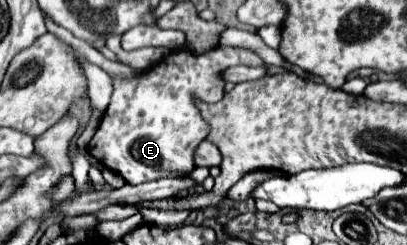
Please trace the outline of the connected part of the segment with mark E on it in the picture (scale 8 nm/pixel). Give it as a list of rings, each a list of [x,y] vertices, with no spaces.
[[[217,45],[199,57],[183,49],[183,51],[169,53],[159,65],[155,65],[149,71],[143,71],[141,75],[135,75],[129,79],[113,79],[113,87],[115,87],[113,101],[109,103],[99,129],[95,131],[93,139],[87,145],[91,157],[95,157],[105,167],[119,173],[131,185],[139,185],[139,183],[155,181],[163,177],[181,177],[193,171],[195,169],[193,153],[197,145],[207,137],[207,123],[203,121],[195,105],[195,99],[219,101],[223,97],[223,85],[225,85],[225,81],[221,79],[221,73],[223,69],[233,65],[257,67],[257,65],[263,65],[263,59],[257,53],[243,47]]]

